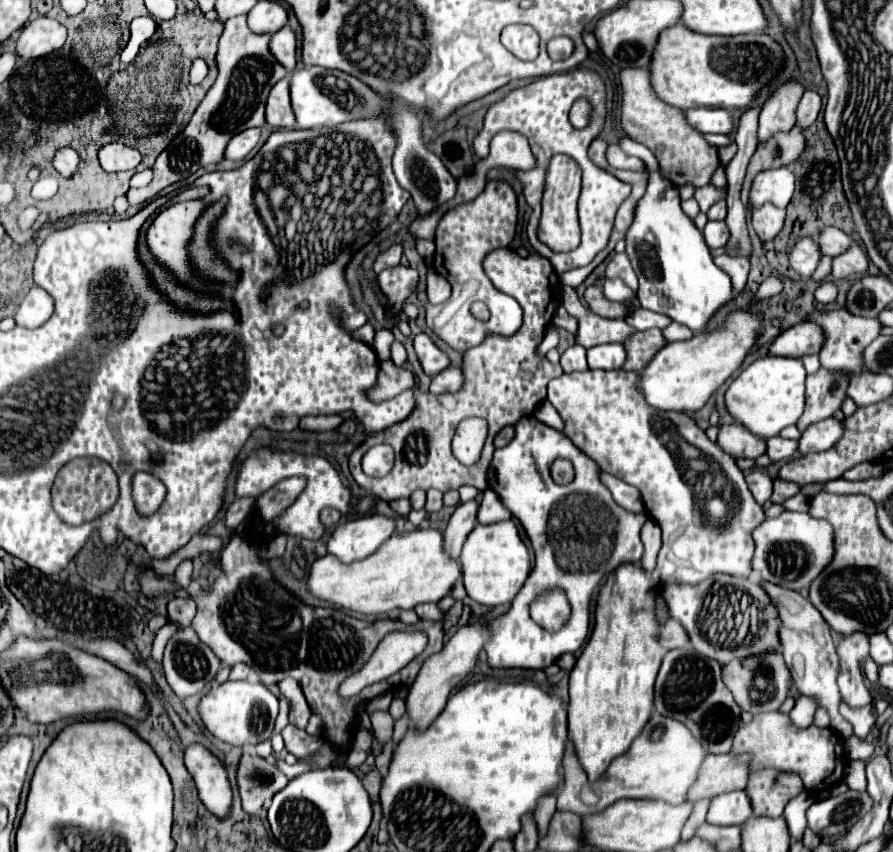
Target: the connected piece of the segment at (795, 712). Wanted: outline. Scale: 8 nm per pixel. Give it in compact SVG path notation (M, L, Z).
M798 699L794 709L790 711L790 719L798 727L808 727L808 725L812 725L814 711L816 711L816 707L812 707L812 699Z

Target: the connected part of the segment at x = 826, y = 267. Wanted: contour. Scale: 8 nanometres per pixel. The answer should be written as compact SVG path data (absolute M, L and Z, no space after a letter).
M823 256L816 271L812 274L811 278L817 282L821 282L826 279L826 277L831 272L833 258L828 256Z

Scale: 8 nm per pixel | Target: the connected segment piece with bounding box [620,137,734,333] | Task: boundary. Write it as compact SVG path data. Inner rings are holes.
M628 137L620 139L620 147L628 155L640 157L650 171L646 195L638 201L634 223L626 233L626 253L640 283L636 293L640 305L668 315L672 321L686 325L694 333L702 333L716 311L734 299L730 277L714 265L704 235L680 209L678 187L660 175L658 161L652 151Z

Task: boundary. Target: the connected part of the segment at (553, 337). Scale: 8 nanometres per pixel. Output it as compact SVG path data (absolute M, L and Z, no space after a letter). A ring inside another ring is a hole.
M552 327L550 329L550 335L546 335L544 337L544 341L540 343L540 347L538 347L538 353L540 355L546 355L550 349L554 349L558 345L558 331L556 331L556 327Z

